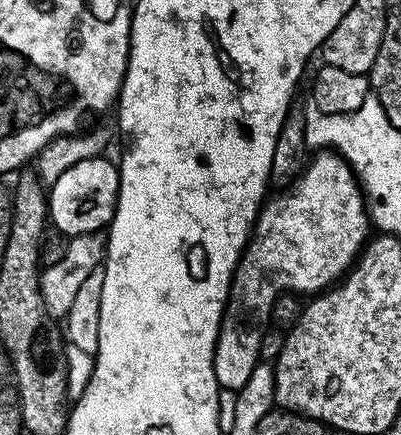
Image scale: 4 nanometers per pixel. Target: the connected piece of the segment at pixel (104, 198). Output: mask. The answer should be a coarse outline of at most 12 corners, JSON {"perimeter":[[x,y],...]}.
{"perimeter":[[114,160],[79,161],[48,188],[62,235],[113,222],[121,172]]}

